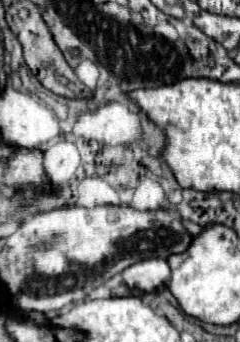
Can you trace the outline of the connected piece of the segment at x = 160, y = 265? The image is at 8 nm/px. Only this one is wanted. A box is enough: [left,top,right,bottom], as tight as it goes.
[123,258,171,292]

